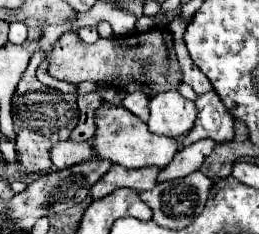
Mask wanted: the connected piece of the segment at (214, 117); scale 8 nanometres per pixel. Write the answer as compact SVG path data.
M209 91L195 101L199 115L191 133L185 135L181 147L189 147L201 139L215 139L215 143L227 143L235 137L233 115L225 109L223 101L215 91Z

